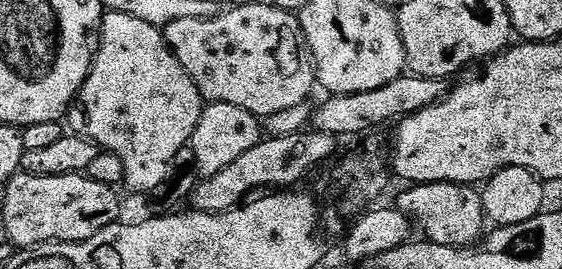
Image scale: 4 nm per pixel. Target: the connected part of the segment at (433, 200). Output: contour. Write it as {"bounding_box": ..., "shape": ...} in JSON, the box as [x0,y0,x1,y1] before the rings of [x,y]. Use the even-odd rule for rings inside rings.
{"bounding_box":[396,182,487,246],"shape":[[[427,182],[413,184],[398,196],[396,209],[407,215],[410,223],[421,225],[428,241],[448,246],[472,246],[486,233],[487,219],[481,195],[473,186],[460,186],[454,182]]]}

